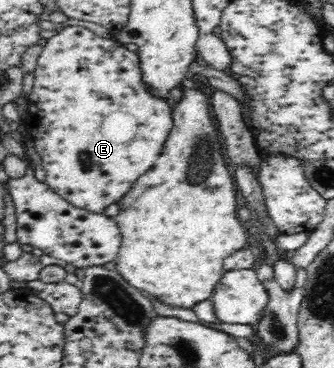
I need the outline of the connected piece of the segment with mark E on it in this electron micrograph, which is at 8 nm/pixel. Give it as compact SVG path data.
M66 26L58 34L44 41L44 47L40 53L34 70L34 84L32 93L27 99L27 118L24 121L26 135L31 145L40 156L41 167L45 171L45 182L78 209L90 211L90 213L102 214L110 204L118 203L126 192L132 188L133 183L158 161L158 155L164 147L164 141L172 129L171 108L165 98L154 95L149 90L149 85L143 80L139 54L128 50L122 42L114 37L104 38L94 34L84 26Z

